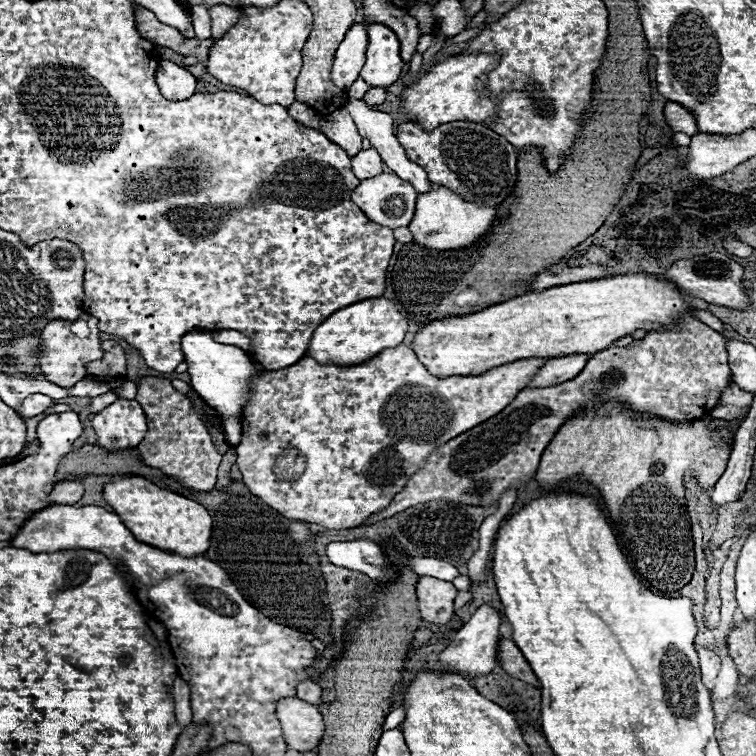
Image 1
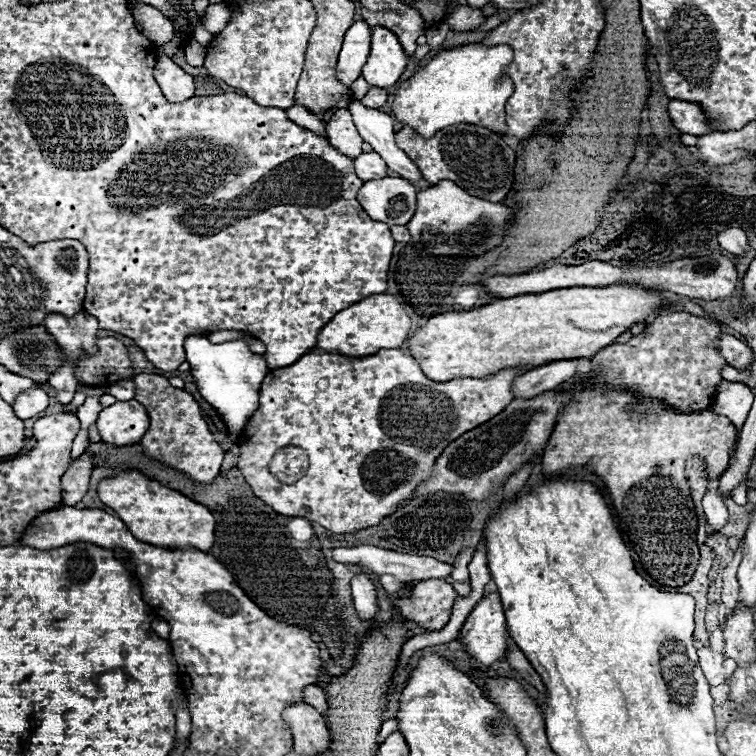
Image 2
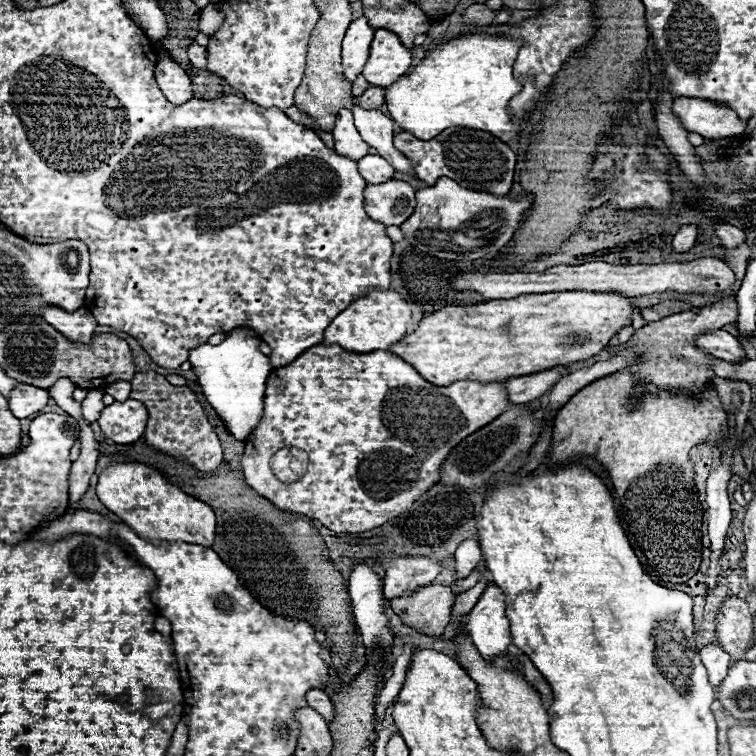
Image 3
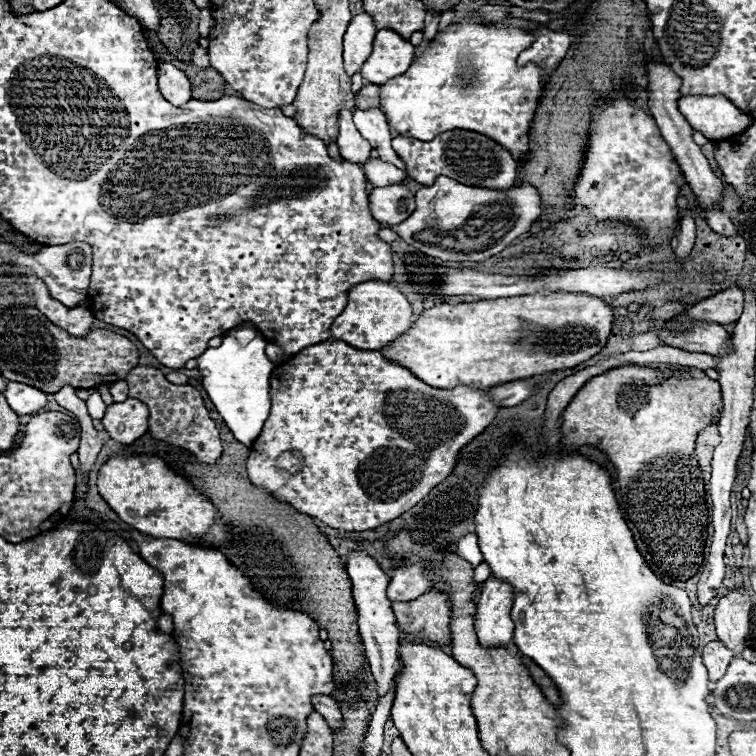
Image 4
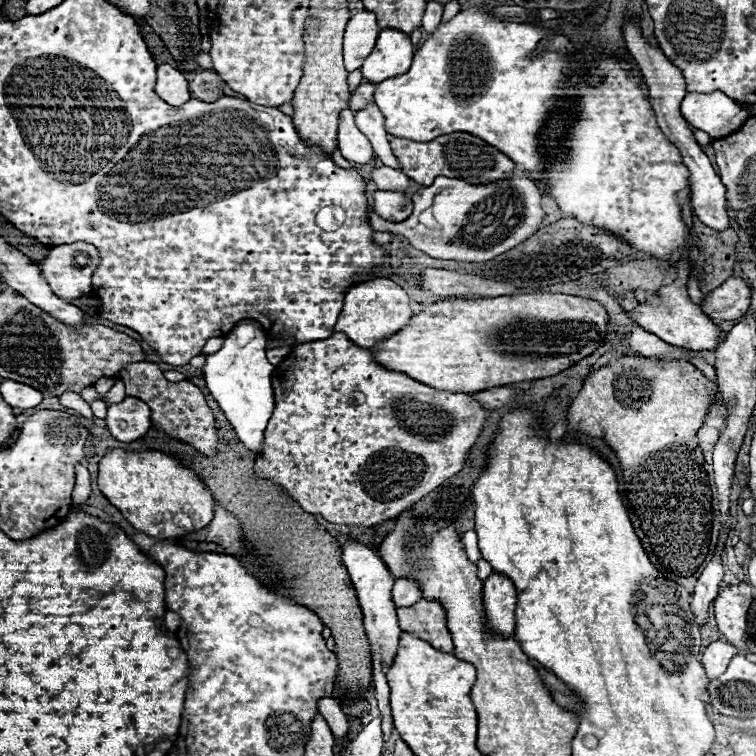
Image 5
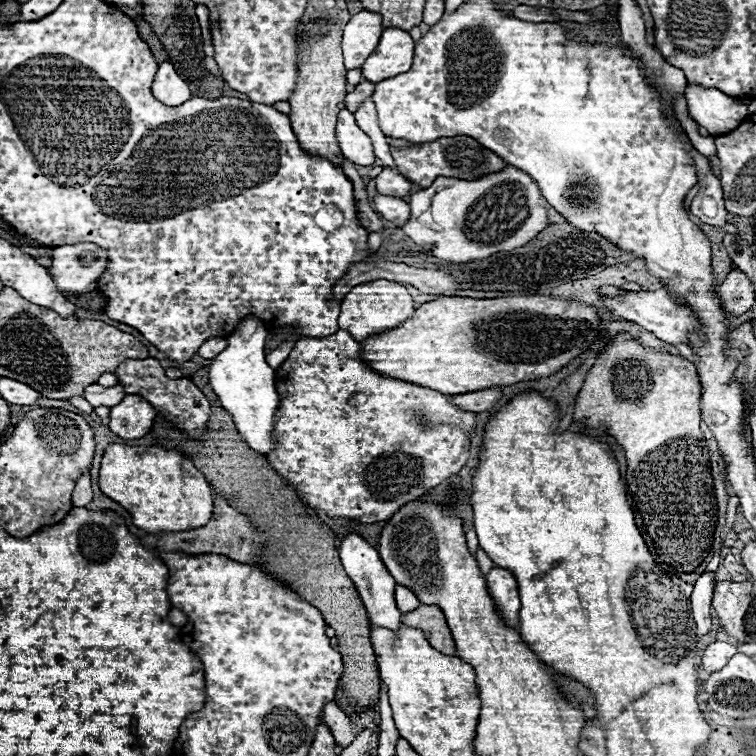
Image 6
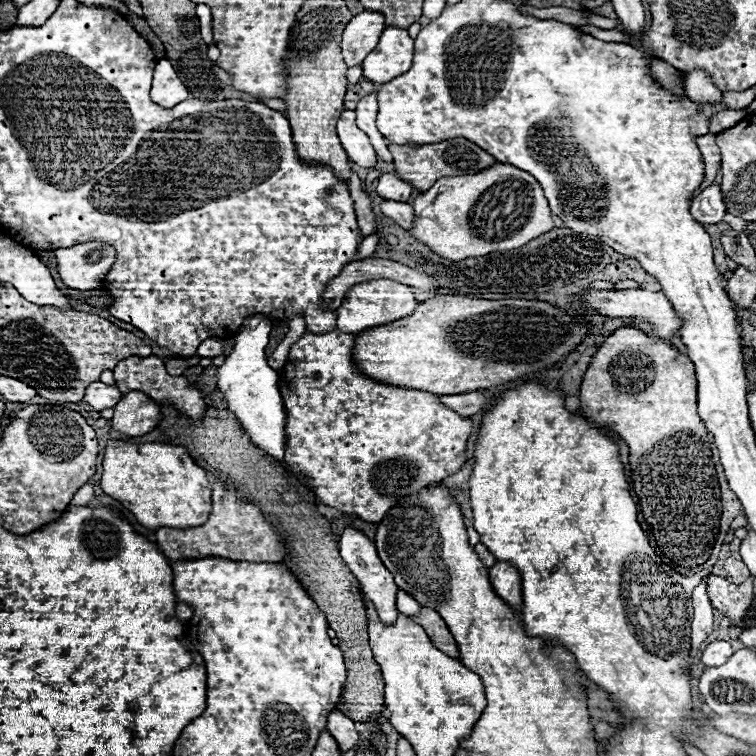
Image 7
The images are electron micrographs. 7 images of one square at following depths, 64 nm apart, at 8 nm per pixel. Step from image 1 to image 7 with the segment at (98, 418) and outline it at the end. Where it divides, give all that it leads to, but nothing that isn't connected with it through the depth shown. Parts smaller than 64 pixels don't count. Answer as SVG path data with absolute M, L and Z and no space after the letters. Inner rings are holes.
M130 392L114 406L112 428L126 436L142 436L156 428L160 420L160 406L142 392Z

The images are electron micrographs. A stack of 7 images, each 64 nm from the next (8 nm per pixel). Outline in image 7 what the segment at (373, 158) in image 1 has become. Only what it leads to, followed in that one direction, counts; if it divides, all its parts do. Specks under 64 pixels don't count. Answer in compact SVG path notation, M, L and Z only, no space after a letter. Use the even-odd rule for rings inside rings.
M382 174L378 178L376 192L380 198L386 198L386 200L410 200L412 184L400 180L394 174Z

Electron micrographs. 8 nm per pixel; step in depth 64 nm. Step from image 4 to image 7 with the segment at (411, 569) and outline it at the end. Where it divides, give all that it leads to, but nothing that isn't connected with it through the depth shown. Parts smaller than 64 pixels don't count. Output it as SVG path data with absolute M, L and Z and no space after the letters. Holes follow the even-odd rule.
M398 590L398 600L396 602L398 602L398 610L406 616L414 616L414 614L420 612L420 604L408 592Z

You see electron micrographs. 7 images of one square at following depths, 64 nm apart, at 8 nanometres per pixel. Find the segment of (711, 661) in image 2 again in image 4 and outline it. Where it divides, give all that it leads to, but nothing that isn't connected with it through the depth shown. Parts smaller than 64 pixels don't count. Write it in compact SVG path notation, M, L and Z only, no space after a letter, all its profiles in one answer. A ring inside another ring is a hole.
M720 640L708 642L708 644L702 648L702 660L704 660L704 666L708 668L710 682L718 682L718 680L724 676L728 664L730 664L730 660L732 660L732 656L734 656L734 654L732 654Z

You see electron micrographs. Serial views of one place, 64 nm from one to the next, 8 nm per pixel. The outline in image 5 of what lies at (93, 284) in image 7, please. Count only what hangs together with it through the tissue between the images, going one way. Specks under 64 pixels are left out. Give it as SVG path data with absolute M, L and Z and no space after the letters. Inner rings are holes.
M88 242L52 246L38 268L52 292L72 302L90 292L92 274L98 266L98 250Z

